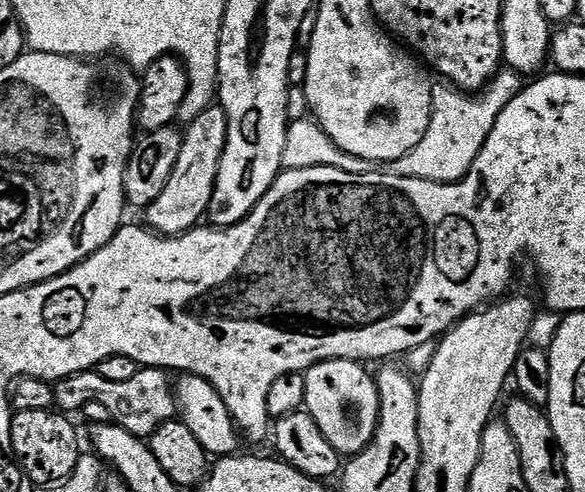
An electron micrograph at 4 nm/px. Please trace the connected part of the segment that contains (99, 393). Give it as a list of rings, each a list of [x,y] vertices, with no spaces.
[[[144,367],[129,377],[129,381],[108,381],[99,375],[98,370],[92,369],[58,380],[54,388],[55,407],[60,412],[79,413],[90,402],[100,402],[105,405],[105,409],[109,409],[114,422],[142,440],[146,440],[154,431],[161,429],[163,423],[168,423],[177,415],[173,379],[162,367]]]

